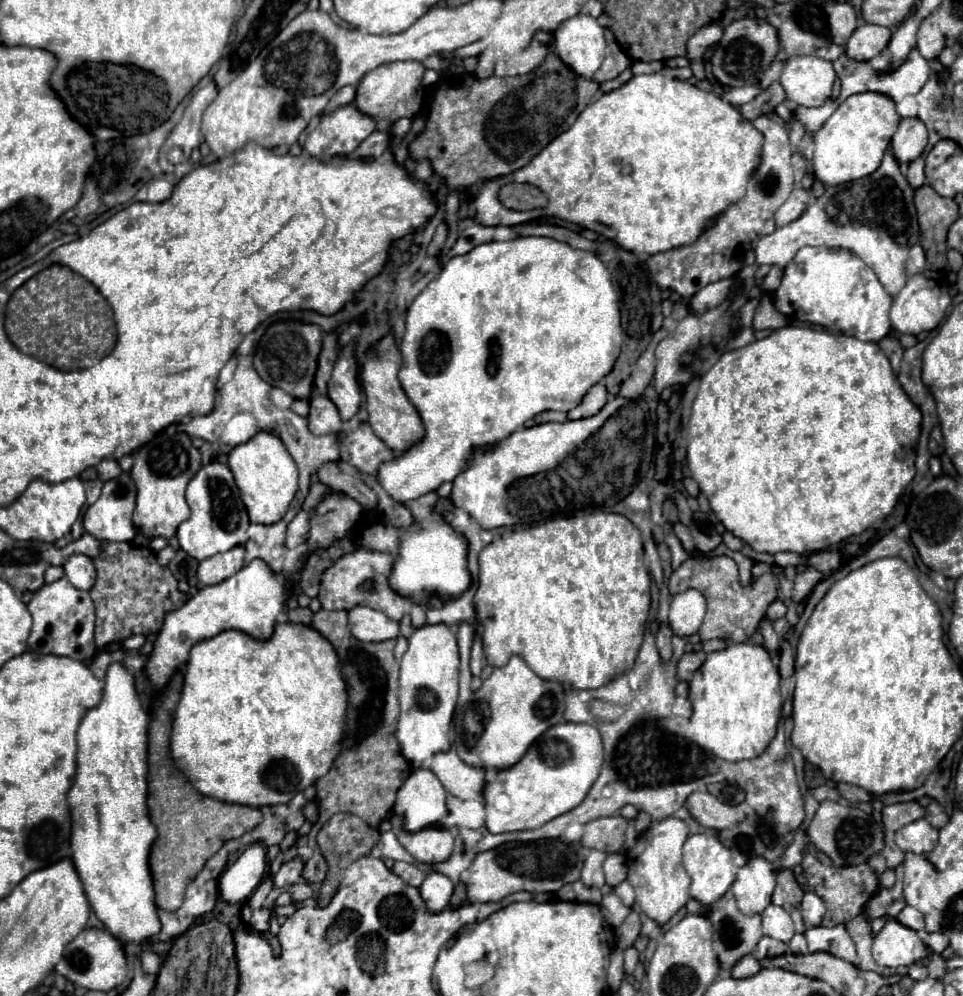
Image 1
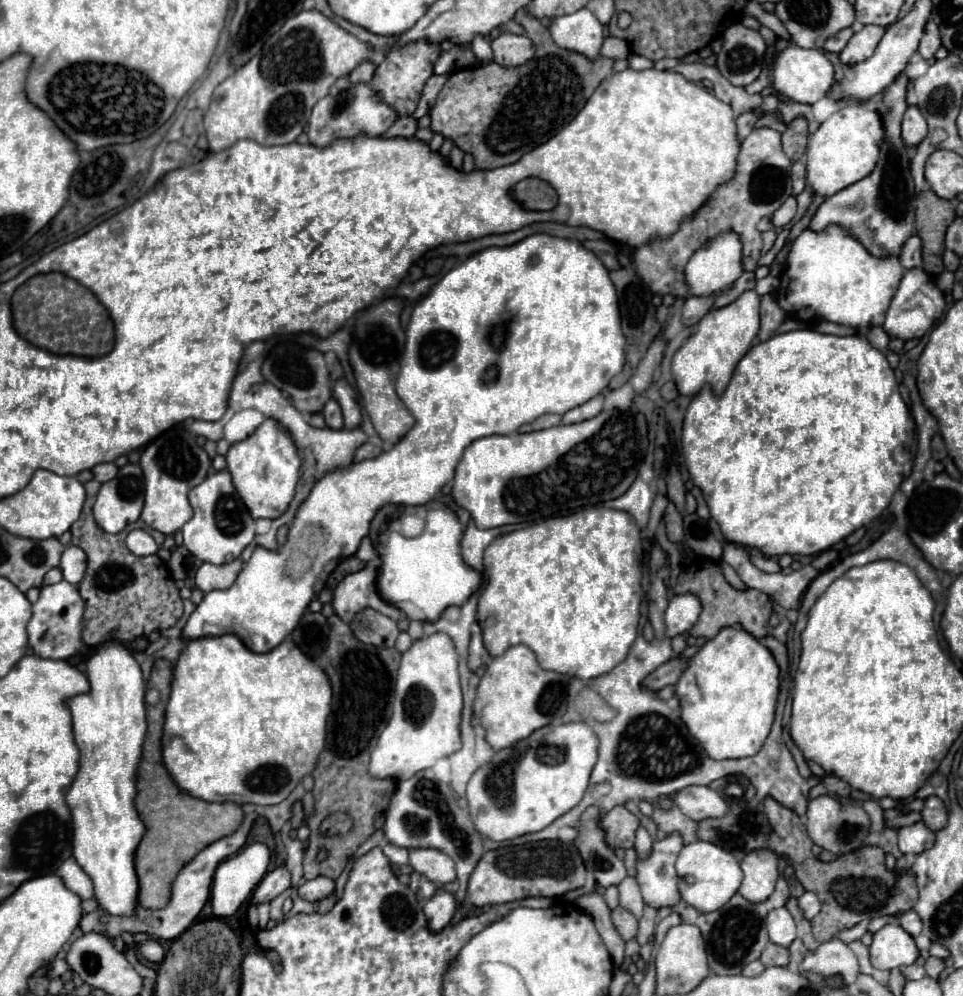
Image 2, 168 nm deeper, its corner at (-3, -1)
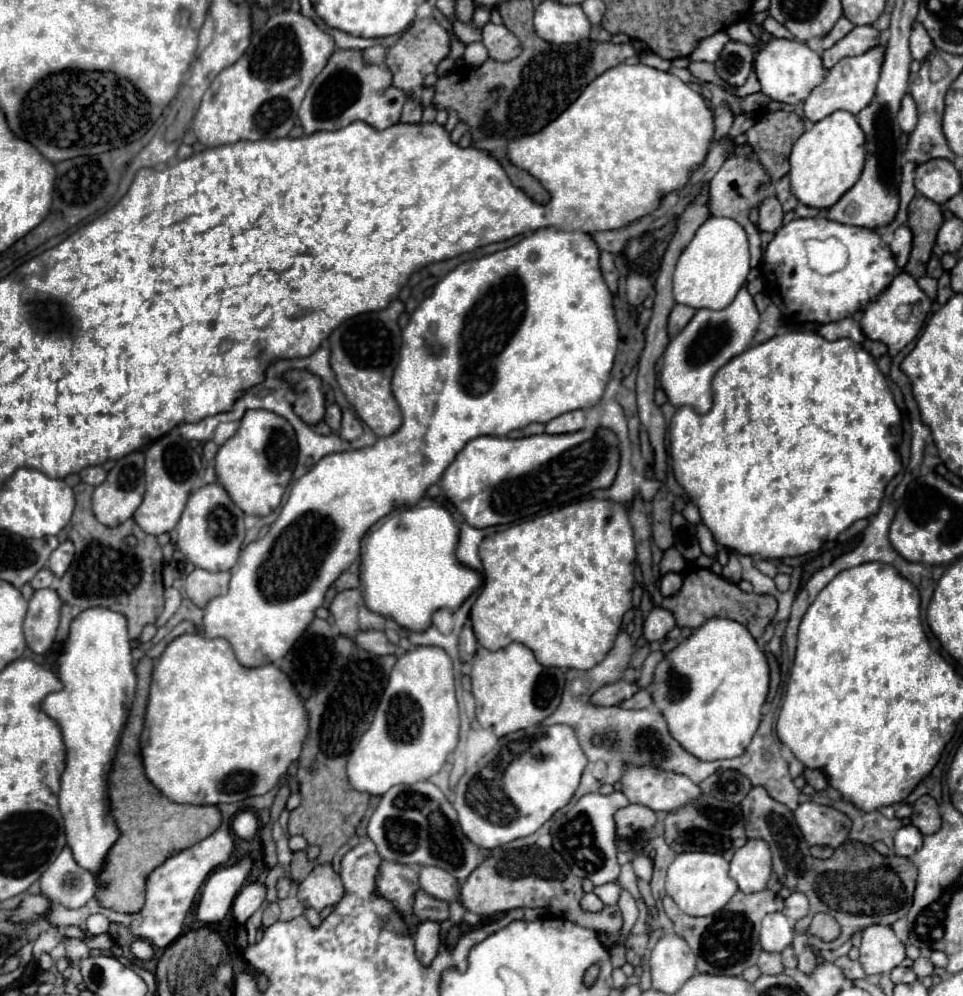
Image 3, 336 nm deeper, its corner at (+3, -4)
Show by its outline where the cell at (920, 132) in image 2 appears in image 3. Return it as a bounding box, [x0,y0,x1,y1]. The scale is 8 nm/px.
[899,95,917,133]

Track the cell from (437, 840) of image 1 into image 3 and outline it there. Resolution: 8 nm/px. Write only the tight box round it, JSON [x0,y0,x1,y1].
[419,867,459,903]

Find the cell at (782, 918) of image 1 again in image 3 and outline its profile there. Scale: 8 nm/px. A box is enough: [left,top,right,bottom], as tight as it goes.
[761,913,793,953]

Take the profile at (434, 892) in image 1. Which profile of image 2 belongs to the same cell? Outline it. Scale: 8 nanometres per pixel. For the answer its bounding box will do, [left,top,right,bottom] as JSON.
[423,888,455,932]

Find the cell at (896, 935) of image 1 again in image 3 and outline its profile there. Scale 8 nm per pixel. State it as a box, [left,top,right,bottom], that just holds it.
[859,925,905,975]

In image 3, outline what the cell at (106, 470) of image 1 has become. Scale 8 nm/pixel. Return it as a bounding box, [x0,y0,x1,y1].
[79,465,107,485]

